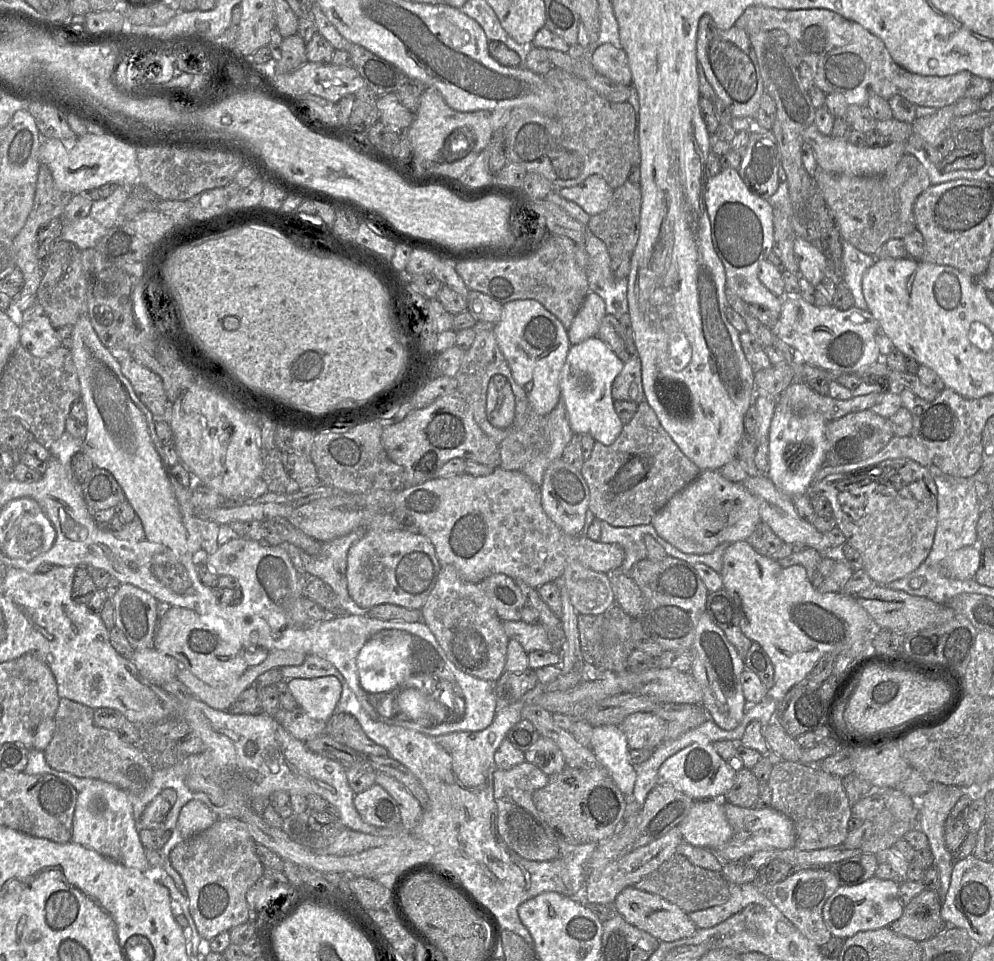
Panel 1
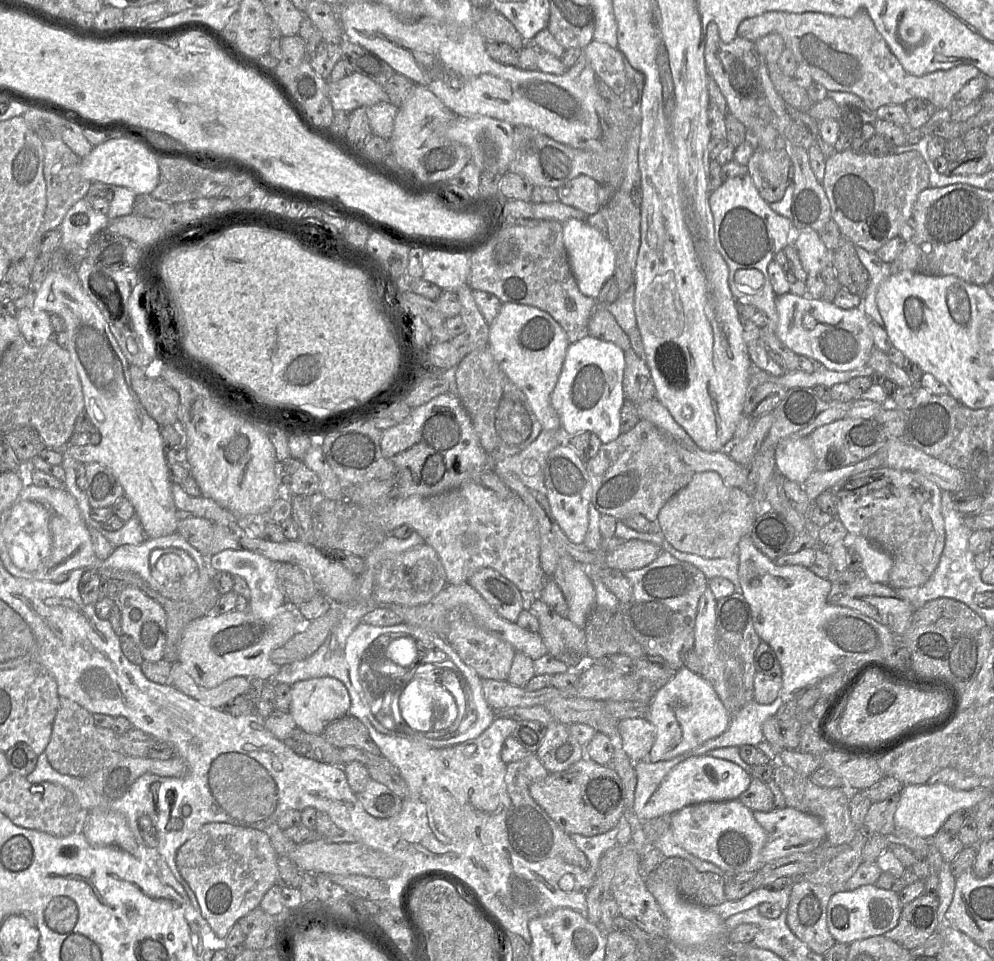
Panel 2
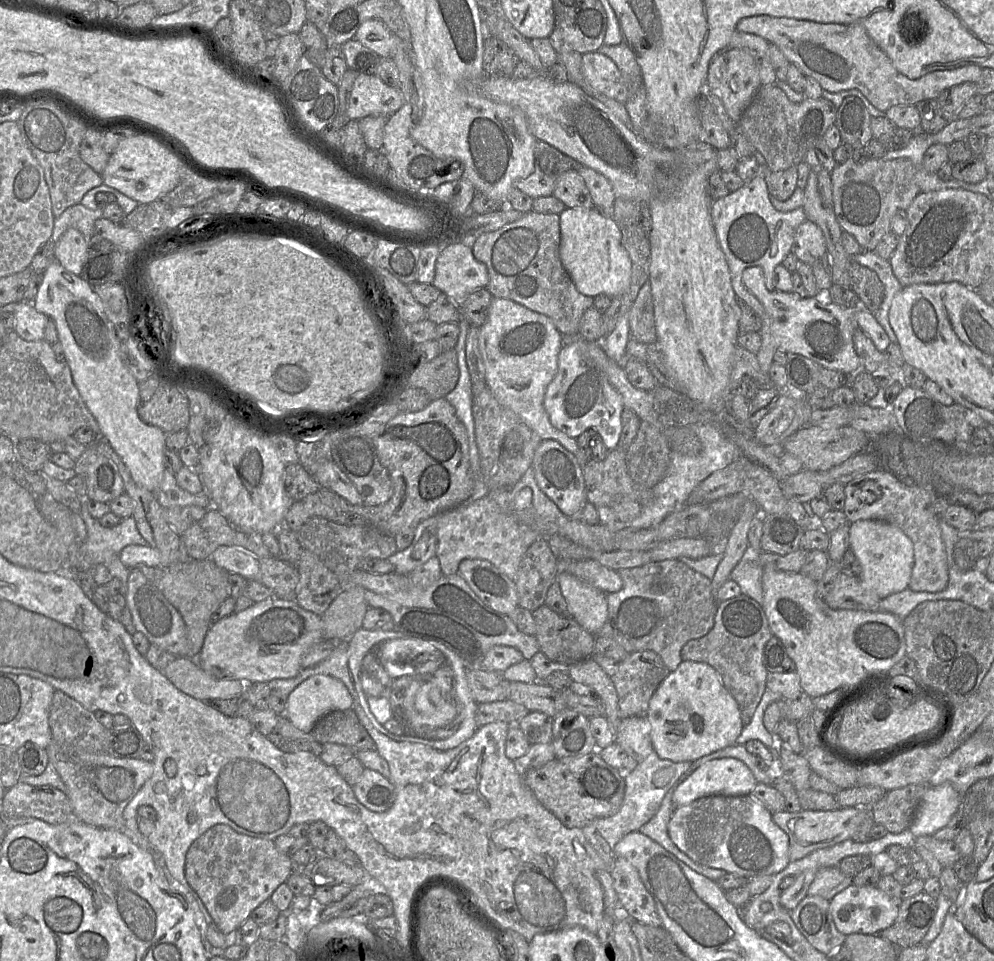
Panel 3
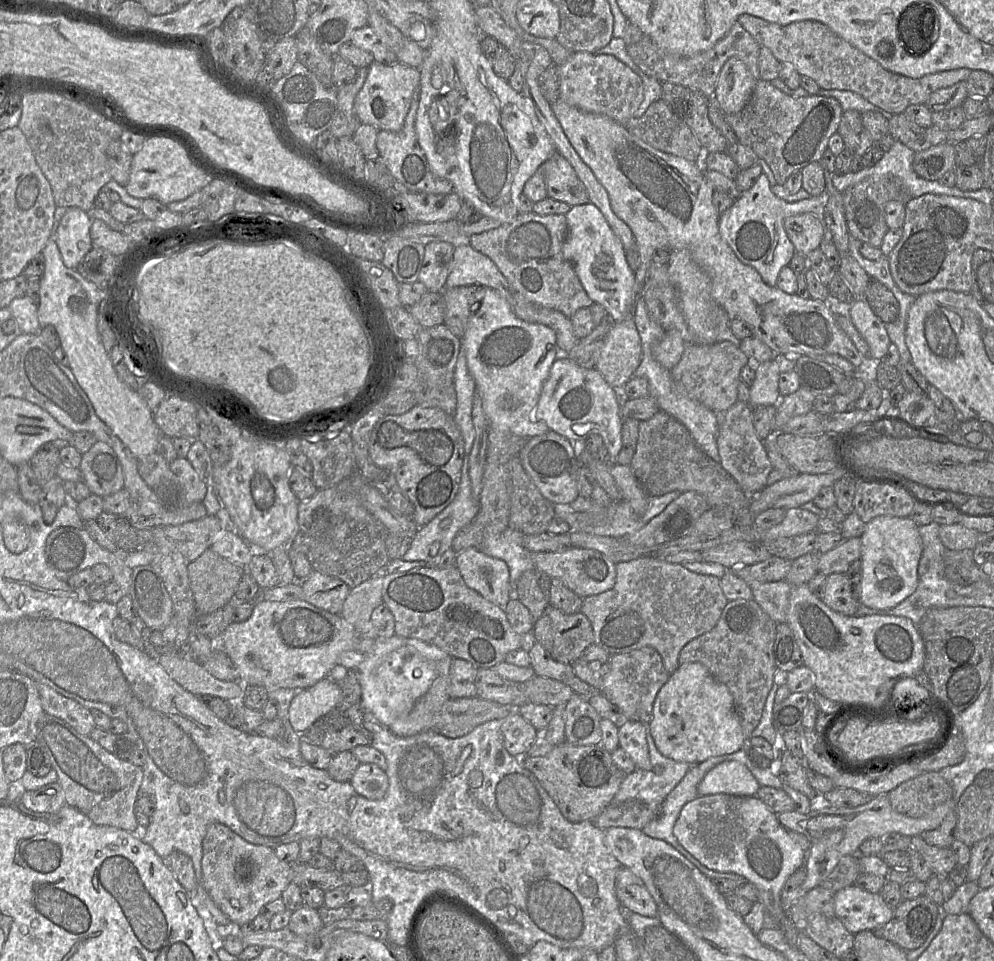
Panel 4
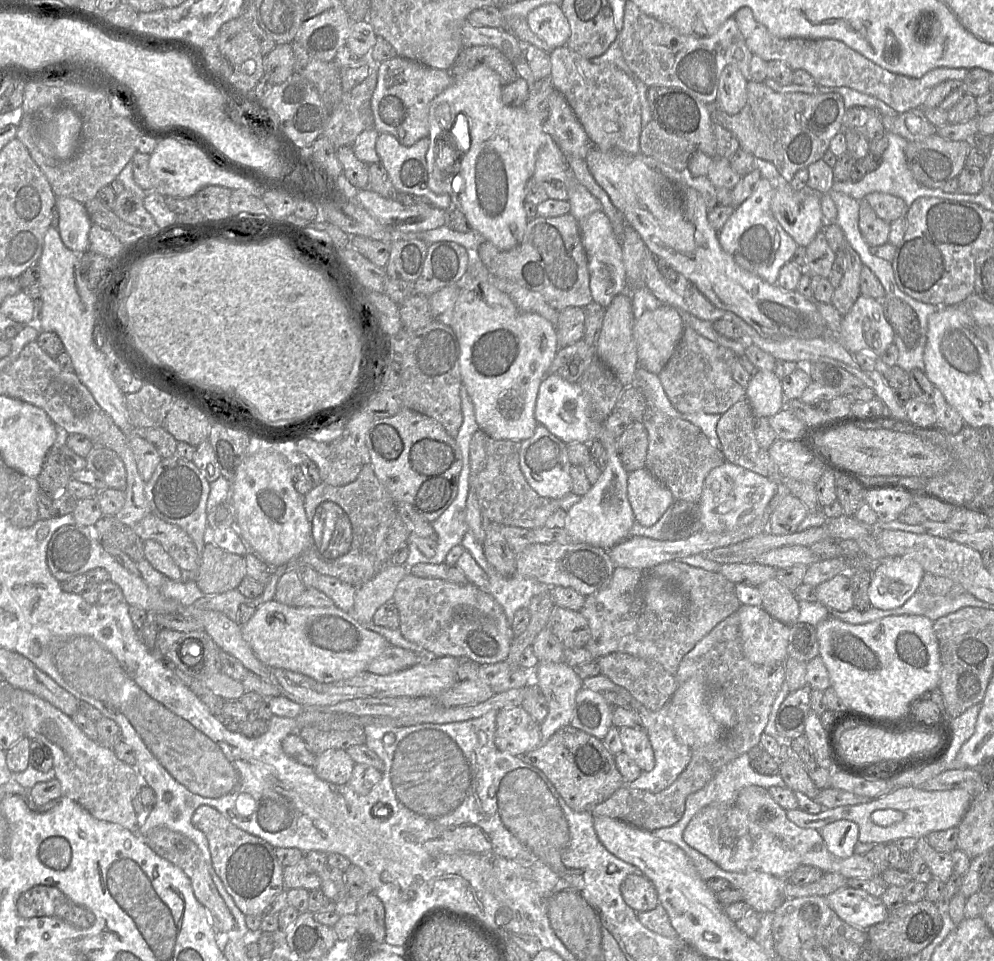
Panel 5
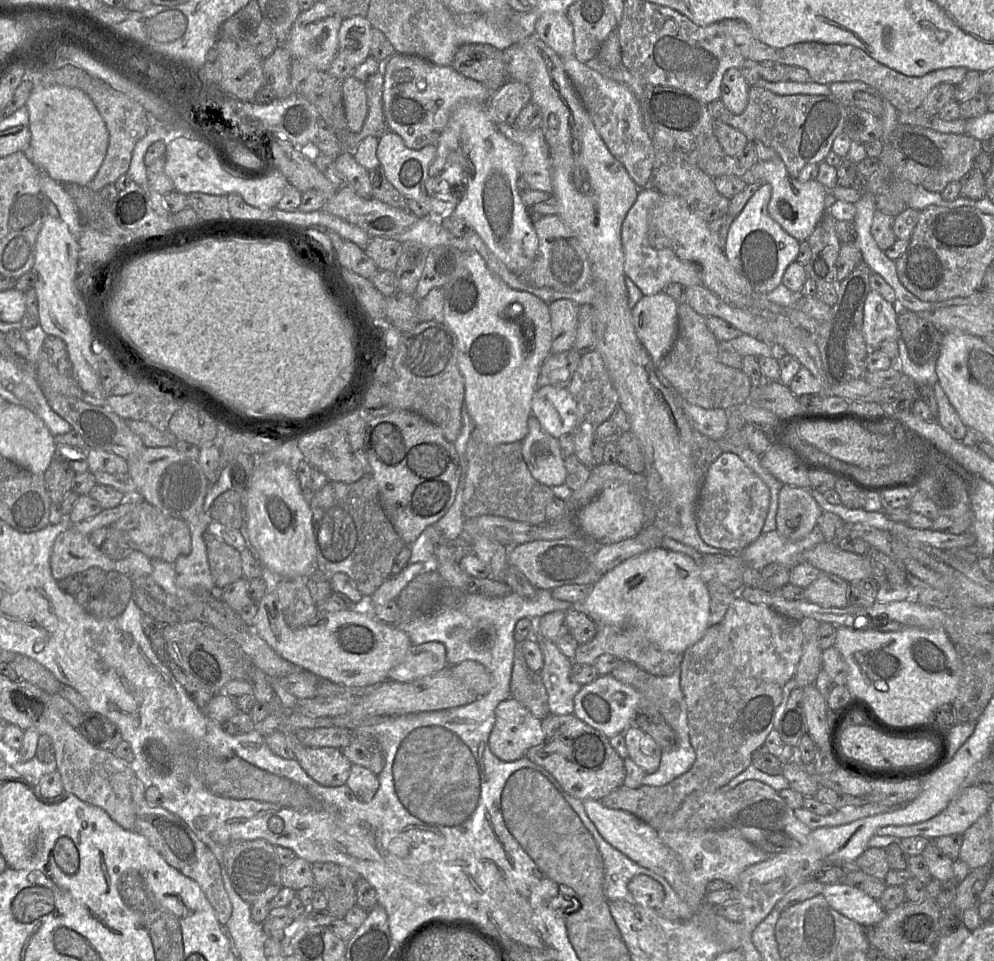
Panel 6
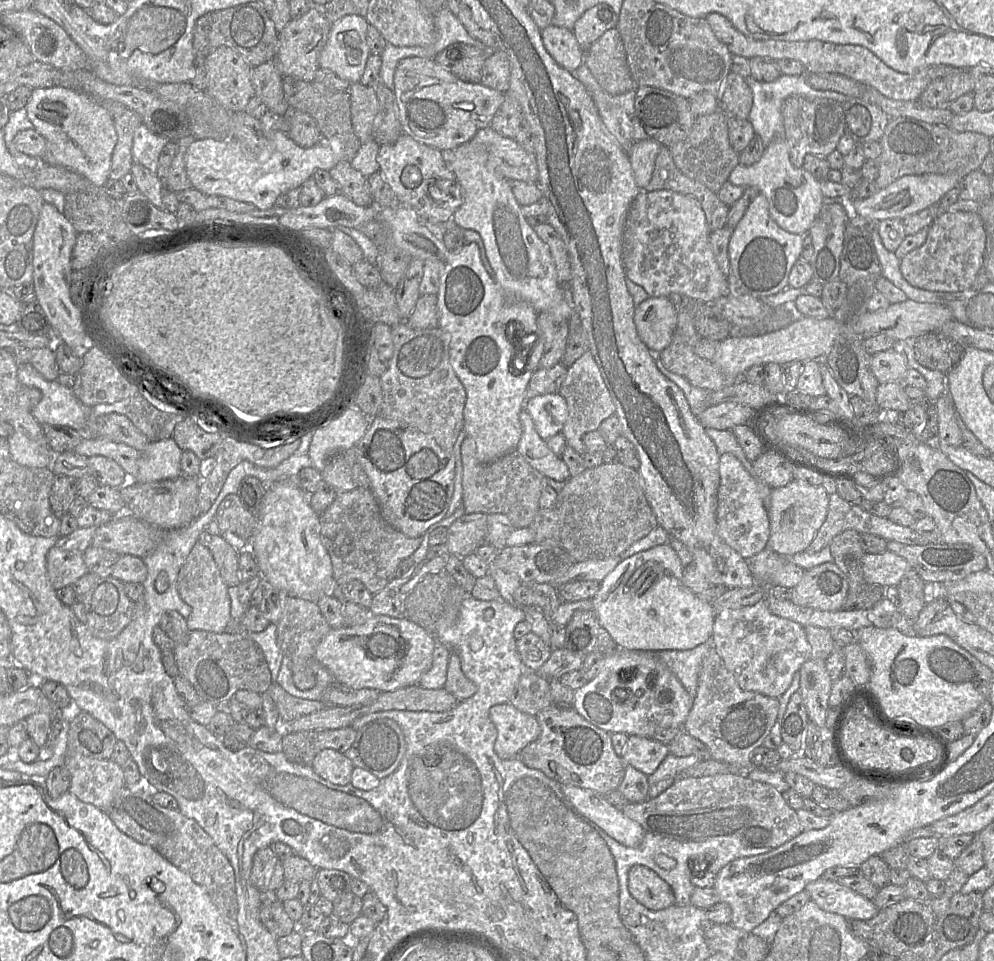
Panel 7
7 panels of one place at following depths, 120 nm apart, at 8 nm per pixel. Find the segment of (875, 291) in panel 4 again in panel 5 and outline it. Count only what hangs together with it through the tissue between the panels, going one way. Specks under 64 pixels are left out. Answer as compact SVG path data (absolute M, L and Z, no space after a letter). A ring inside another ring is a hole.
M885 296L882 306L885 317L895 334L908 348L916 347L920 323L913 309L904 301L893 296Z

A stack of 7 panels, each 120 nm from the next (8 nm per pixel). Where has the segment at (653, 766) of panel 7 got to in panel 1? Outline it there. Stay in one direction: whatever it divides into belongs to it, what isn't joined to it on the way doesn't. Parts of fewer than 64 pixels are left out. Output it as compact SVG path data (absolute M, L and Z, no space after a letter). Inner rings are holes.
M652 712L632 713L619 726L632 750L655 750L665 741L667 722Z

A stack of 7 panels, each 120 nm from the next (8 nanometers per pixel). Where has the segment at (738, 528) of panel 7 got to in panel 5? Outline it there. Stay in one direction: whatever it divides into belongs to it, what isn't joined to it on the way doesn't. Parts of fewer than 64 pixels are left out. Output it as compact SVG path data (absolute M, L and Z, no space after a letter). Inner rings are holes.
M725 461L707 475L698 501L702 530L725 532L735 530L762 516L771 499L776 495L778 484L744 467Z

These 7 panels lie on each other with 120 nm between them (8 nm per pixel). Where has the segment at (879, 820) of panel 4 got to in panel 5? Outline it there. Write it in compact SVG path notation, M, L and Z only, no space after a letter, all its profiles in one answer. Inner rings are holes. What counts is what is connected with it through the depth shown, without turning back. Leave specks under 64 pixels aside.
M917 787L895 788L888 794L871 799L869 803L824 808L818 814L809 814L800 808L788 810L790 821L801 828L810 828L820 831L826 825L838 820L850 820L859 827L858 842L889 844L900 838L925 838L931 832L944 831L957 827L966 813L972 796L963 789L925 791ZM893 809L904 814L900 822L890 826L880 826L873 823L871 815L877 810Z

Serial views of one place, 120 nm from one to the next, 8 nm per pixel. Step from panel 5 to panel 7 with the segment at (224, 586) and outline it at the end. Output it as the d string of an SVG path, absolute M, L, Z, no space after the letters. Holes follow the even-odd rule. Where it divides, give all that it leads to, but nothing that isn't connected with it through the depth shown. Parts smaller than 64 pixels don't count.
M206 530L199 534L198 542L206 546L211 552L227 586L238 586L241 583L238 563L239 552L221 536L211 534Z

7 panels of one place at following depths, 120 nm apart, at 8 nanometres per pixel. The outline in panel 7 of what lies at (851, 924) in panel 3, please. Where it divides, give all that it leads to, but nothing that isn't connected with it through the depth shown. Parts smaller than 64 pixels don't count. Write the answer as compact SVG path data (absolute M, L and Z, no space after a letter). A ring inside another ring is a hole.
M818 879L806 885L810 898L821 909L850 920L869 920L879 911L872 900L835 880Z

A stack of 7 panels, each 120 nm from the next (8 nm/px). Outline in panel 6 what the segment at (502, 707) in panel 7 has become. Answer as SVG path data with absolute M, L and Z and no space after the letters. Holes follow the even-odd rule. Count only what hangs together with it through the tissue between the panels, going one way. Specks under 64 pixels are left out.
M513 698L502 701L495 709L495 724L489 736L491 752L504 762L525 756L528 749L544 740L541 720Z

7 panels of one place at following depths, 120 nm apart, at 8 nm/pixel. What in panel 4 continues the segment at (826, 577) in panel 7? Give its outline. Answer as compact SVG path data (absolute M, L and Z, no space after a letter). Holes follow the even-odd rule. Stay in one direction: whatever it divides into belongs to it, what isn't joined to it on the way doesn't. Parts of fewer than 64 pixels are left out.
M843 573L827 577L822 602L845 616L854 616L860 604L851 581Z

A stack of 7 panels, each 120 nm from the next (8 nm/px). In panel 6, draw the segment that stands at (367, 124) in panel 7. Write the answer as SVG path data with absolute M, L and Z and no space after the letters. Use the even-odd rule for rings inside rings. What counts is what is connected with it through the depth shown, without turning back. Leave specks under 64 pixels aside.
M351 75L342 82L342 90L348 128L351 132L358 133L368 113L365 83Z

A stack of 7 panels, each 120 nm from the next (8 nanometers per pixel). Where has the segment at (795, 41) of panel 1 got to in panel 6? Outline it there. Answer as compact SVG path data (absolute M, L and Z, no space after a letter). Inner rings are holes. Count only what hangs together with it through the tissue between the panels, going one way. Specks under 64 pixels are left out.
M728 19L717 23L725 25L745 59L758 63L774 61L785 66L804 68L808 71L811 80L819 84L864 82L877 89L899 112L911 112L920 108L935 86L941 83L957 85L968 71L963 67L949 67L929 72L921 77L906 76L879 63L866 52L852 45L800 42L786 47L774 47L756 39L749 26L742 20Z

